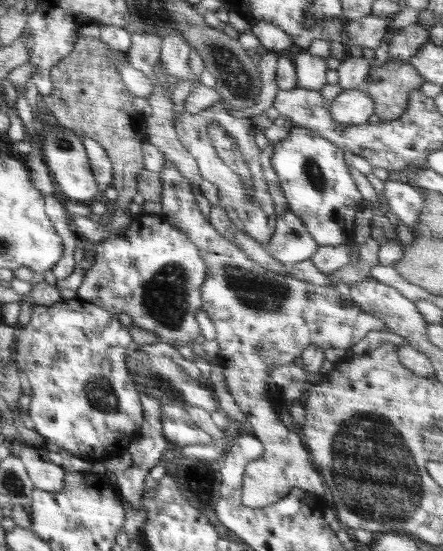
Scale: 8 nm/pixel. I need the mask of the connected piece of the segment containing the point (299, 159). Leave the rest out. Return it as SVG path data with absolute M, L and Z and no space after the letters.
M293 125L289 129L289 136L275 144L271 156L288 210L303 220L319 246L337 246L354 238L355 217L366 206L344 160L344 150L309 128Z

